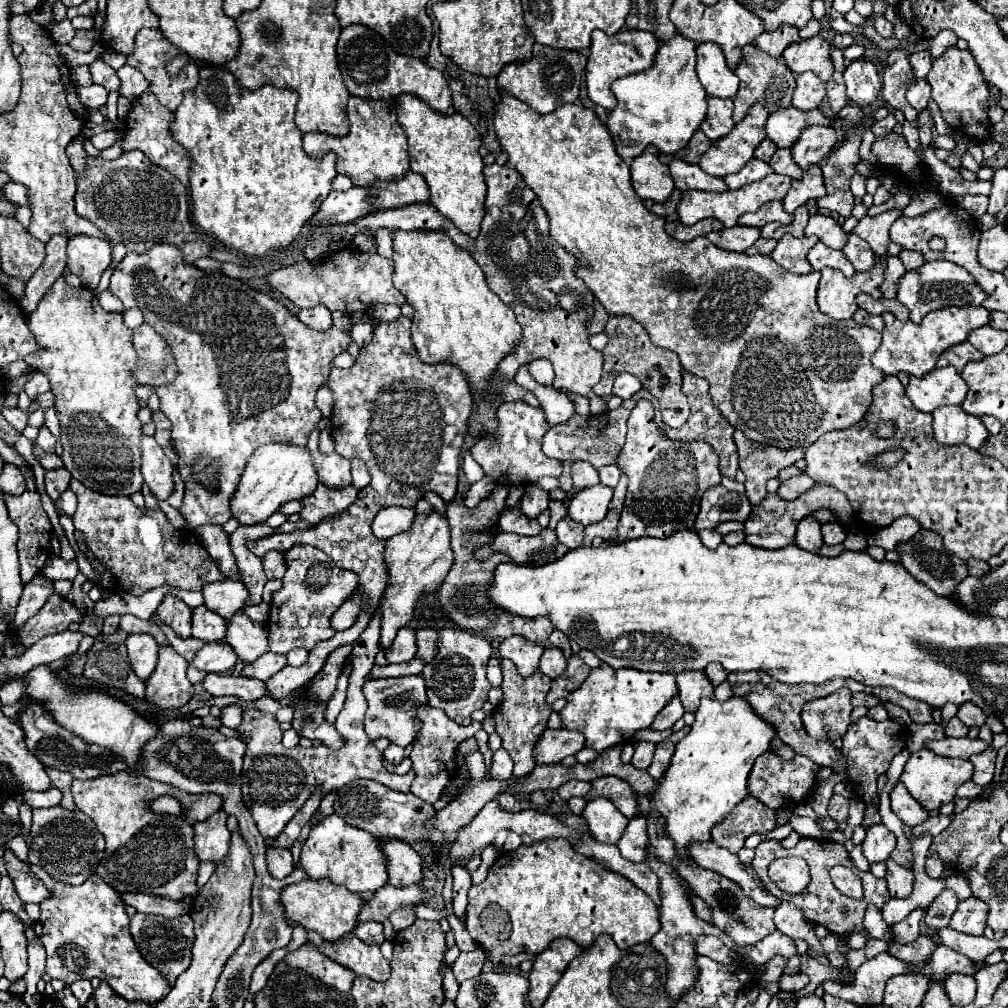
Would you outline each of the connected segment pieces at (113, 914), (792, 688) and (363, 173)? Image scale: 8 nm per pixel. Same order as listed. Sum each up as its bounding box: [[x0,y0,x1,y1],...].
[[31,867,169,1003],[727,671,865,775],[303,99,409,187]]

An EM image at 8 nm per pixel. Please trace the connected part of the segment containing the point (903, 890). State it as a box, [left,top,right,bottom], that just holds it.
[887,859,913,897]

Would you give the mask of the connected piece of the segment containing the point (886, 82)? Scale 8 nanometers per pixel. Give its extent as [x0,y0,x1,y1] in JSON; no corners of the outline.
[883,49,917,121]

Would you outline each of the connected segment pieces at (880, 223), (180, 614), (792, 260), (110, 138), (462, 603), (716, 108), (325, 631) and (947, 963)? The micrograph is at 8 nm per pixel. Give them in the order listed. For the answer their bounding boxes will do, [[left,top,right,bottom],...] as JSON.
[[853,209,903,257],[157,595,191,637],[771,235,819,275],[91,131,119,149],[437,485,553,643],[701,97,733,141],[269,545,357,653],[921,945,977,981]]

